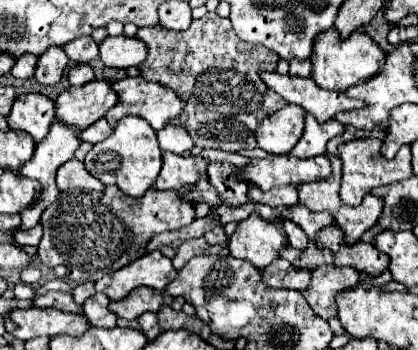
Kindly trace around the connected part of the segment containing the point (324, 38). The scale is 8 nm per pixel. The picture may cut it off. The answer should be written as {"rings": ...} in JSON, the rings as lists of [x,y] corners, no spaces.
{"rings":[[[328,29],[324,31],[324,35],[320,35],[320,39],[316,39],[310,61],[312,61],[312,79],[322,89],[346,91],[352,85],[368,81],[378,71],[382,71],[386,63],[386,53],[364,31],[354,31],[348,39],[340,39],[340,33],[336,29]]]}

